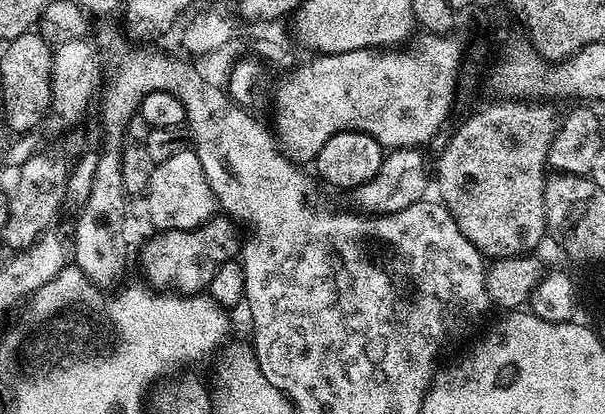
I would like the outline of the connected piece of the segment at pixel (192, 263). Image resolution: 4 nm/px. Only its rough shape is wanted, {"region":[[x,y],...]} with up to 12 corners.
{"region":[[215,215],[152,232],[139,259],[154,286],[199,289],[237,249]]}

